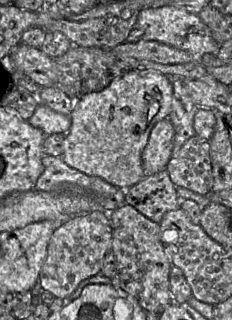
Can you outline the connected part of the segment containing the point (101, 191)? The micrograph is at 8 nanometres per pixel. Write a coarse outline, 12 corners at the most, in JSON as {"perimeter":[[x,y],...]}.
{"perimeter":[[44,155],[32,190],[91,196],[106,213],[125,190]]}

